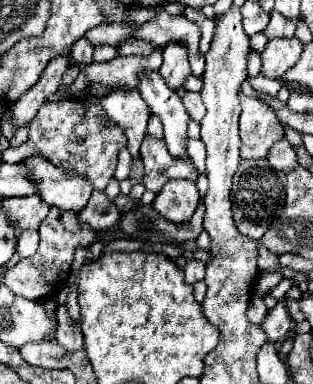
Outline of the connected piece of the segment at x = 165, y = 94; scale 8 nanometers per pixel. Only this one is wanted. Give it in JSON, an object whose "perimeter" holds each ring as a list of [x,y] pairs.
{"perimeter":[[[142,71],[138,73],[138,93],[148,103],[152,115],[156,115],[164,125],[164,141],[168,145],[168,151],[172,157],[188,159],[186,153],[186,125],[188,125],[188,113],[176,95],[174,89],[170,89],[158,71]]]}

